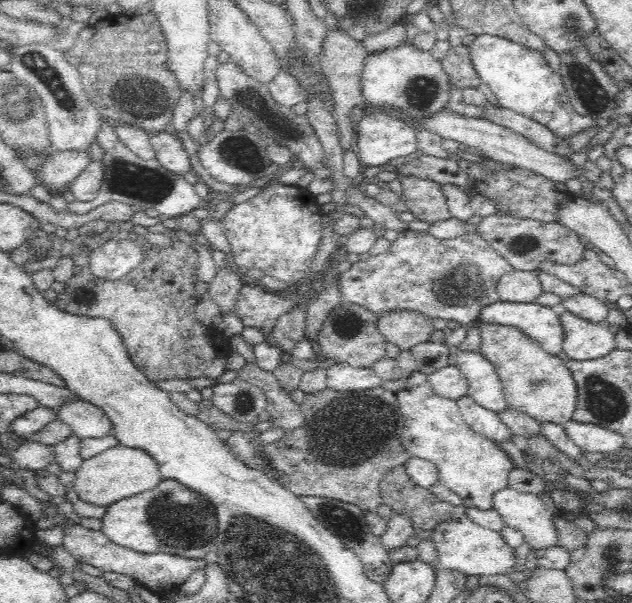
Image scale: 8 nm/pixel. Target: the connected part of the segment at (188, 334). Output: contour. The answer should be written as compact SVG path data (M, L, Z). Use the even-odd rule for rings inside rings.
M162 224L149 230L171 236L172 244L159 247L132 231L128 234L129 239L146 248L144 262L132 274L114 282L99 280L91 275L88 257L83 250L85 246L102 246L107 241L102 233L100 236L80 235L75 238L71 254L76 265L74 276L68 280L54 303L70 315L104 318L112 323L114 329L120 333L134 366L154 382L198 376L220 378L226 371L226 358L233 352L230 349L230 339L219 329L204 326L197 320L198 251L180 241L174 230Z

